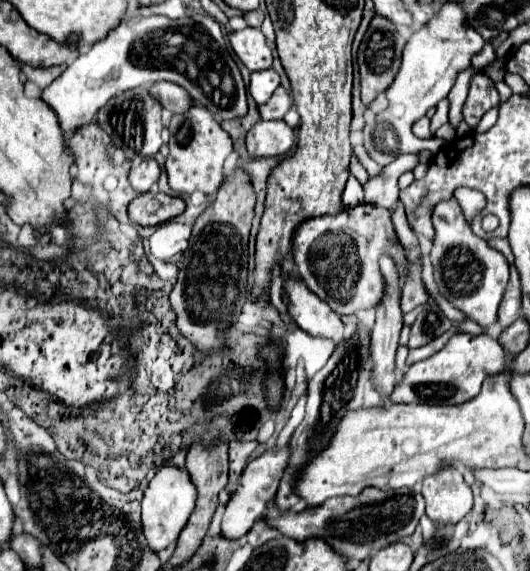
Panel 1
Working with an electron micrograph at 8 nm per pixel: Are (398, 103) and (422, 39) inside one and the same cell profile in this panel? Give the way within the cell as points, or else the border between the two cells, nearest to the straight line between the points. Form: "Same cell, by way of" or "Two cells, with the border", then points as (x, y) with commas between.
Same cell, by way of (410, 71)

